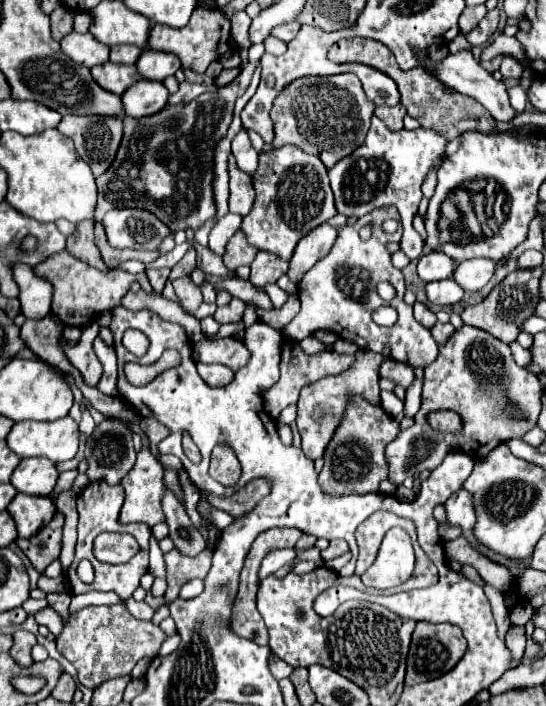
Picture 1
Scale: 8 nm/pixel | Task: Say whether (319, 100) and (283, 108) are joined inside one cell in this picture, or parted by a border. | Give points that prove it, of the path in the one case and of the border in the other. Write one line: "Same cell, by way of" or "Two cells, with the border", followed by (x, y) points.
Same cell, by way of (293, 109)

